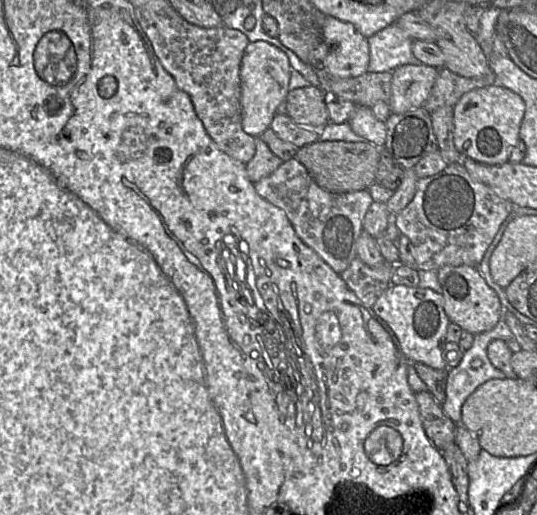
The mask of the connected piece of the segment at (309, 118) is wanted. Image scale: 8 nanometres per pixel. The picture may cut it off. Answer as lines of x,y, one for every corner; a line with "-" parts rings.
310,85
290,90
285,99
286,114
297,124
321,129
329,120
325,91

